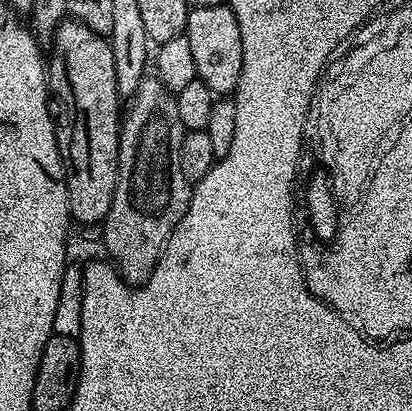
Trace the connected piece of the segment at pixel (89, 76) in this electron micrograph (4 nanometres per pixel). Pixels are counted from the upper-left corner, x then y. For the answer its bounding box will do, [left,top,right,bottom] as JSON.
[50,19,122,227]

